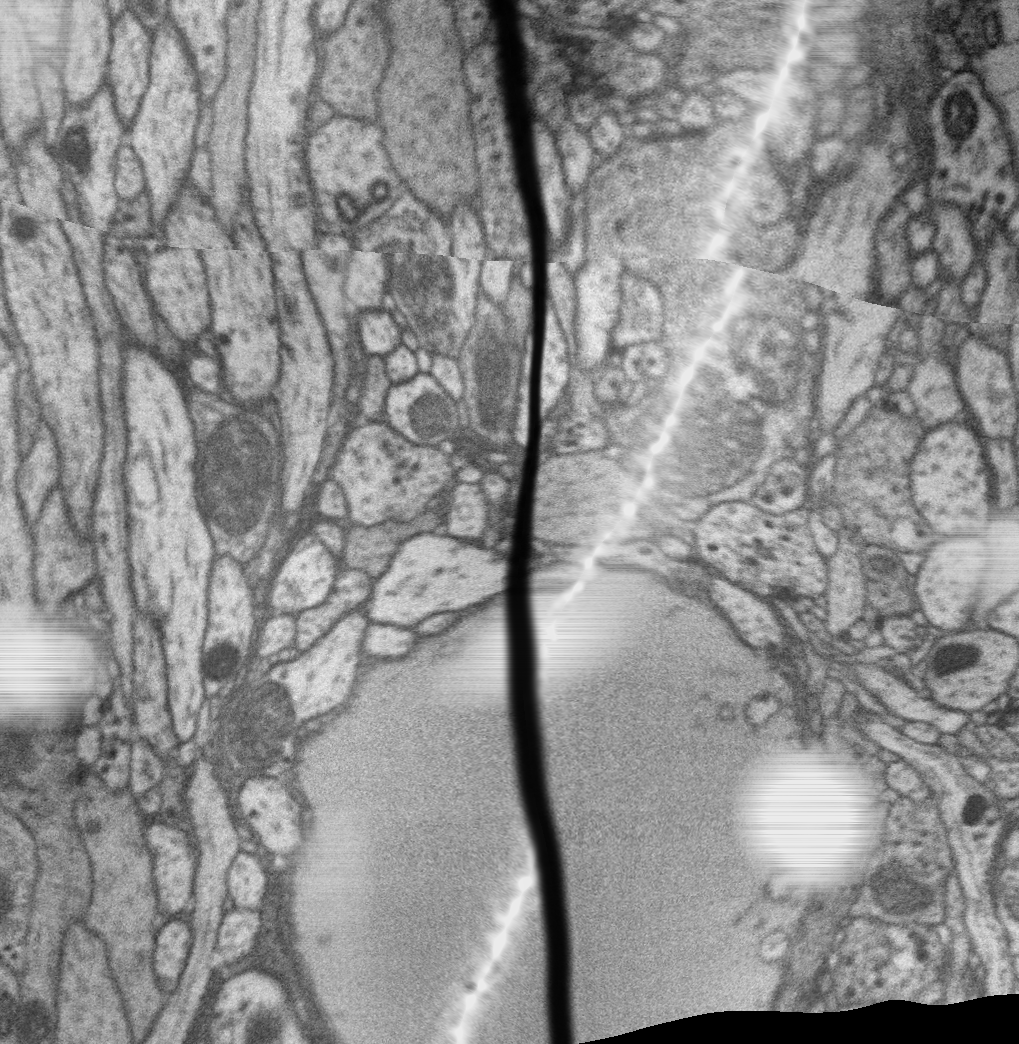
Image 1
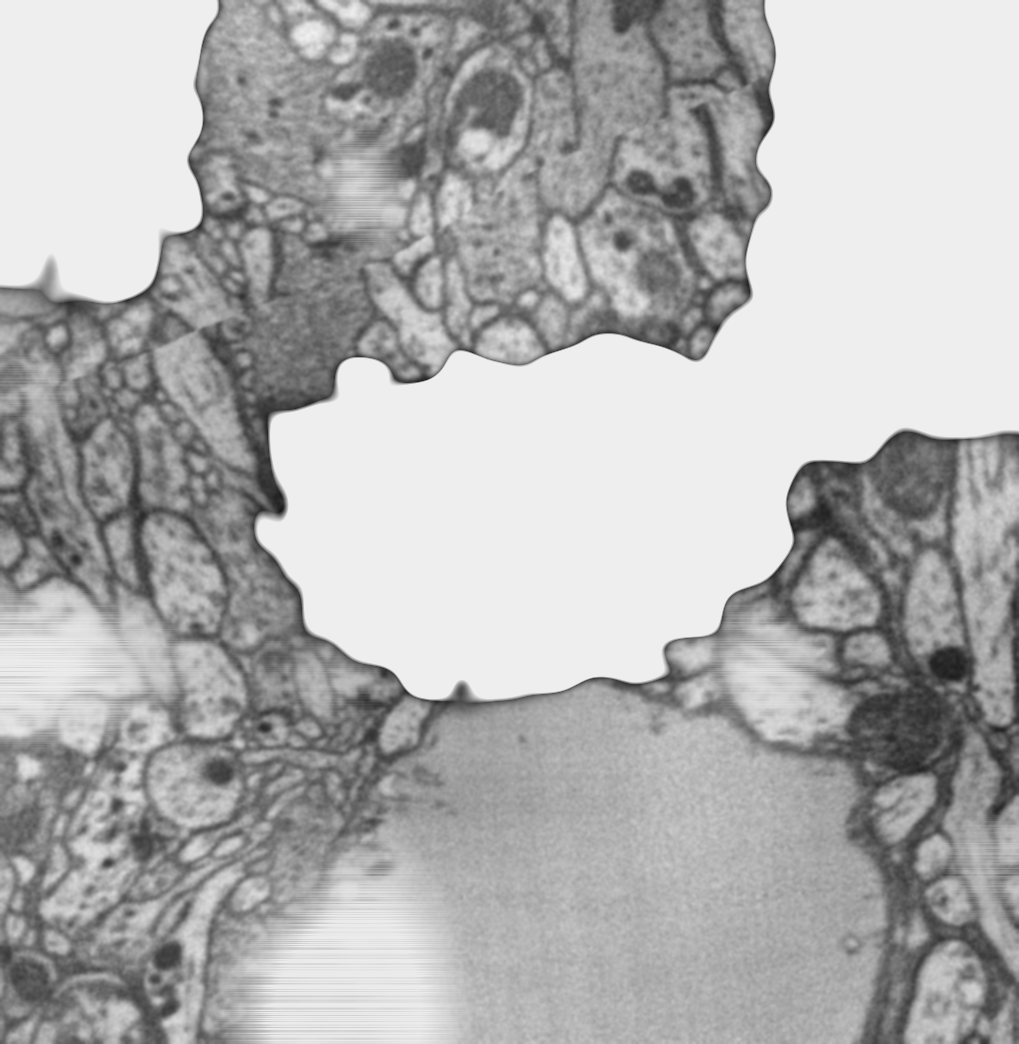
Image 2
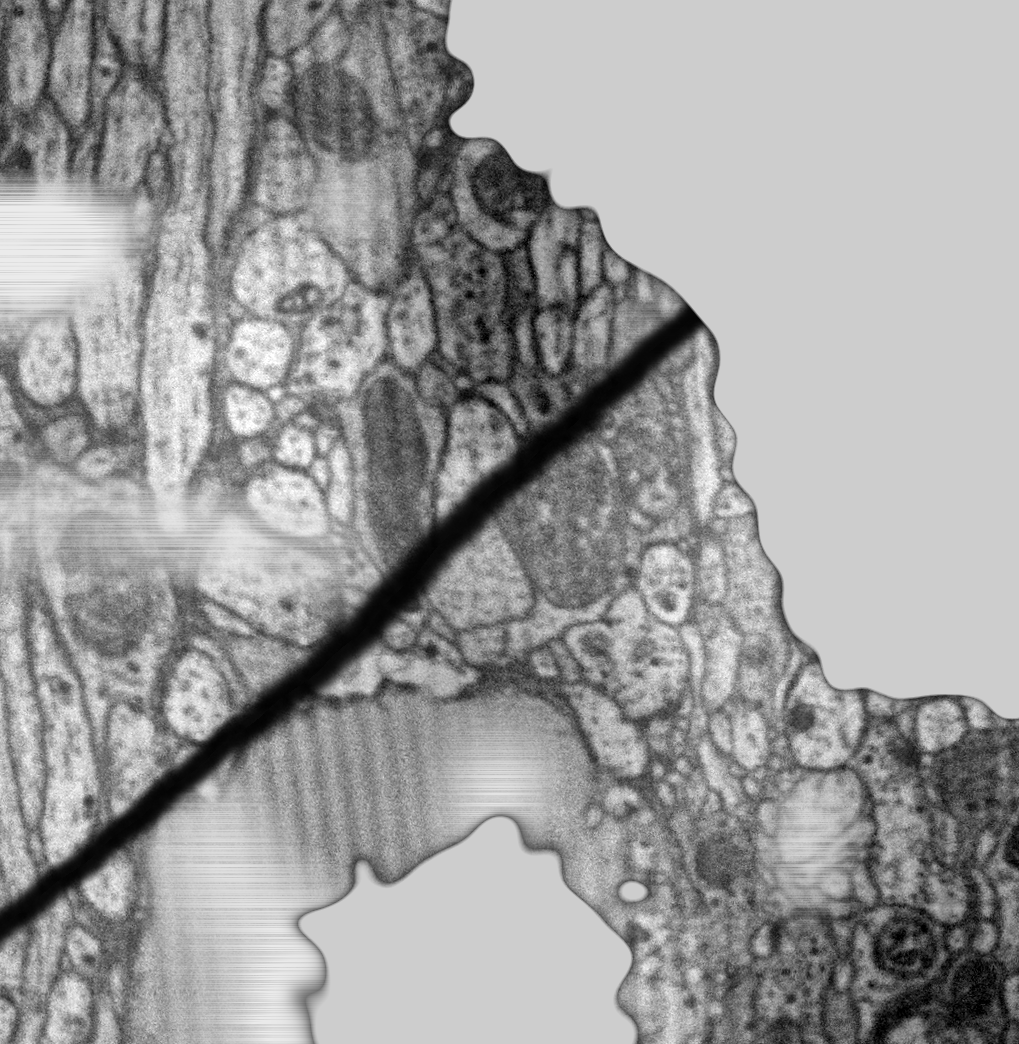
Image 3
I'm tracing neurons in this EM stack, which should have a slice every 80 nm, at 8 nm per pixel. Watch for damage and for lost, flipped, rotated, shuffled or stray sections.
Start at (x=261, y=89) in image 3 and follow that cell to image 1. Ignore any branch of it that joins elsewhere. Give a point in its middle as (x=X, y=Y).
(x=332, y=4)

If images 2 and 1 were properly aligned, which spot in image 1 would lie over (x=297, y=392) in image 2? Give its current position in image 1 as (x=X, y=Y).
(x=749, y=316)

